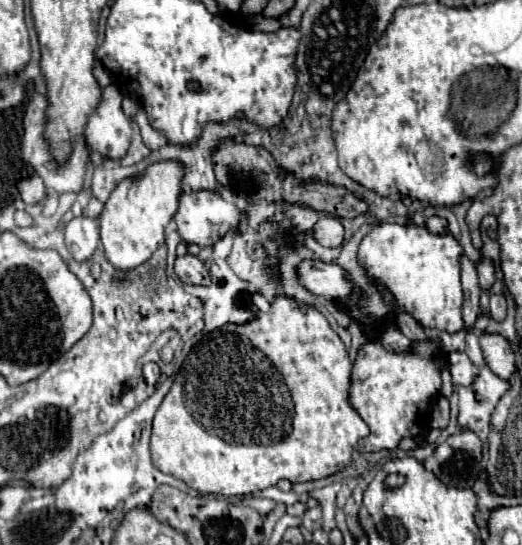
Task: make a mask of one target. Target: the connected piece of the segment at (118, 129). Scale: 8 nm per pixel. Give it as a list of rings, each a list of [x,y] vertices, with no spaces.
[[[115,85],[103,89],[103,99],[85,127],[85,143],[107,159],[123,159],[131,145],[131,119],[121,109],[121,93]]]

